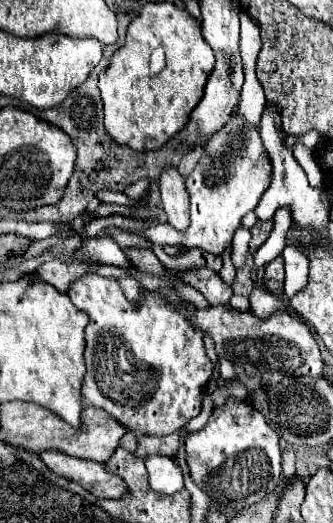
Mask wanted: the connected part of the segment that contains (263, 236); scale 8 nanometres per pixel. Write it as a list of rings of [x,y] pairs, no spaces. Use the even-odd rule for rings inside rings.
[[[257,221],[257,223],[253,225],[253,229],[251,229],[253,237],[251,237],[251,243],[249,243],[251,251],[257,251],[259,245],[267,241],[271,229],[273,229],[273,221]]]

